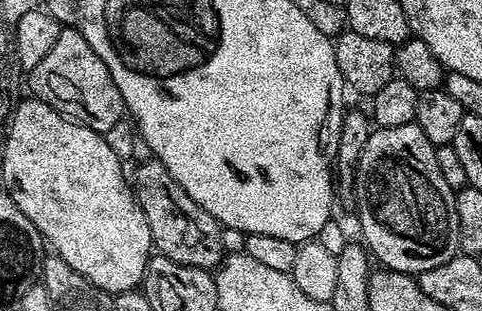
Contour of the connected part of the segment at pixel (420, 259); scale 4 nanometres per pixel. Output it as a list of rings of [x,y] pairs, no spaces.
[[[410,122],[397,128],[380,126],[372,129],[368,143],[361,152],[355,169],[353,192],[359,201],[362,241],[380,267],[418,276],[429,268],[437,268],[437,264],[445,264],[460,253],[455,191],[445,184],[445,176],[441,176],[441,168],[437,168],[435,148],[429,136],[425,136],[425,132],[421,132],[414,122]]]

